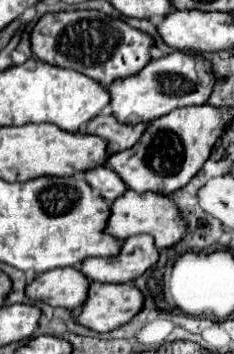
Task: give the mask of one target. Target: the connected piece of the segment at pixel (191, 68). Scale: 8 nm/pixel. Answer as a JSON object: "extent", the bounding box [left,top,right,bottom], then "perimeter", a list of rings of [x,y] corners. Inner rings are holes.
{"extent":[109,52,213,124],"perimeter":[[[171,52],[159,60],[151,60],[143,70],[139,70],[133,76],[113,80],[109,86],[111,96],[111,110],[113,116],[121,124],[139,124],[139,122],[151,122],[165,114],[169,114],[173,108],[181,106],[197,106],[205,104],[213,90],[213,74],[207,70],[207,62],[187,52]]]}

